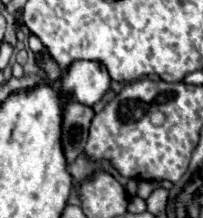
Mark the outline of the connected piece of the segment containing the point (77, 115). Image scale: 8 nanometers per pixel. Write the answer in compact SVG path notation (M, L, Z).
M72 102L64 108L62 144L64 144L64 154L68 164L72 164L82 154L88 140L88 126L92 116L94 116L94 110L80 102Z

